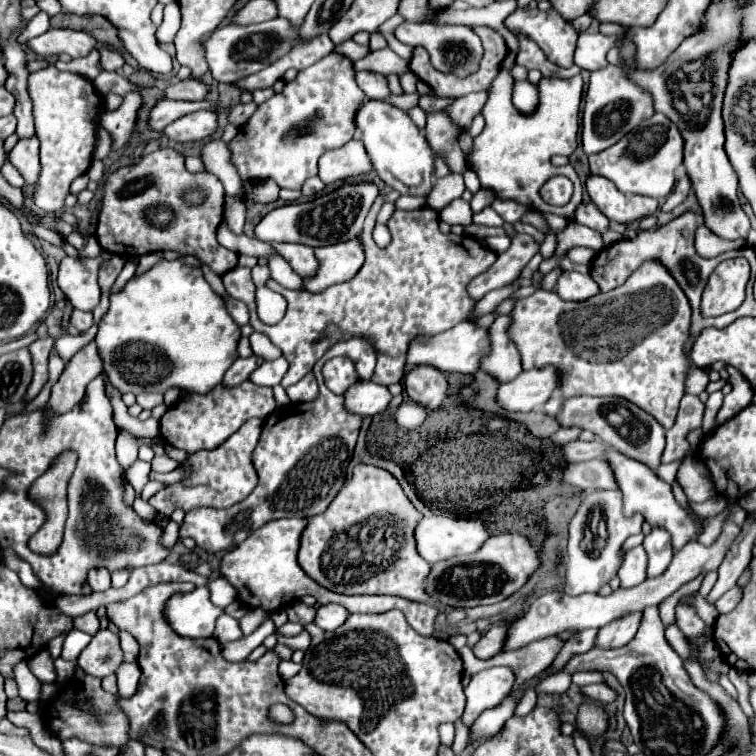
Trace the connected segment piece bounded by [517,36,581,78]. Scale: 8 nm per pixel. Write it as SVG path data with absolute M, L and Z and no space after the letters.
M519 36L519 42L521 42L521 50L519 50L519 54L517 54L517 64L527 66L529 70L531 70L531 68L537 68L537 70L541 70L541 74L547 76L547 78L573 78L573 76L577 76L577 74L581 72L581 68L577 68L577 66L561 68L561 66L551 64L551 62L545 58L545 54L541 52L541 48L539 48L535 42L527 40L525 36Z

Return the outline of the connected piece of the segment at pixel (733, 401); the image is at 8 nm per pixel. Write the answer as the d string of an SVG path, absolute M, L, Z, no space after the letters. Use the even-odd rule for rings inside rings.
M728 365L726 369L729 372L729 382L731 382L733 390L725 396L723 406L717 412L717 424L719 426L723 422L727 422L729 418L733 418L735 414L739 414L743 408L747 408L751 404L751 398L753 398L751 384L745 380L745 376L733 366Z

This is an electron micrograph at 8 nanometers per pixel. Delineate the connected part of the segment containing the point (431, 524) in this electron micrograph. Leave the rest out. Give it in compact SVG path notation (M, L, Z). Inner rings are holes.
M449 514L425 516L415 530L417 550L431 564L453 558L453 556L461 556L461 554L473 554L473 552L477 552L477 548L481 548L481 544L489 536L491 534L487 530L487 522L483 522L479 518L455 518Z

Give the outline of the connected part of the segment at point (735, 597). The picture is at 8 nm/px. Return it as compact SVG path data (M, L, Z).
M735 586L733 590L729 590L725 596L721 596L717 602L715 602L715 608L719 610L719 614L727 614L731 612L741 600L741 590Z

